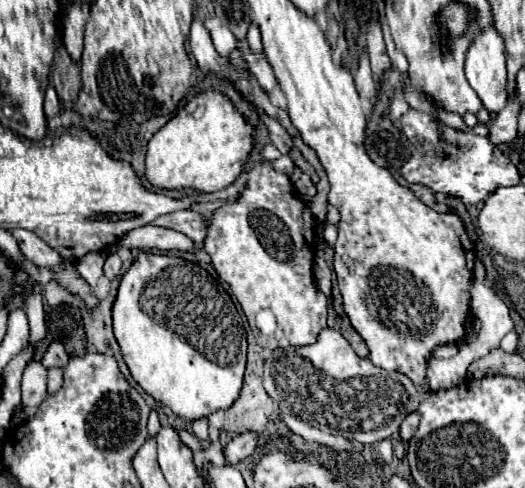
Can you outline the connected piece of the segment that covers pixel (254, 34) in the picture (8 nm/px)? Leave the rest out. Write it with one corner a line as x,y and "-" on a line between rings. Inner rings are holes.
250,23
248,32
247,32
247,40
250,48
257,53
261,53
263,50
262,46
262,38
258,25
254,23

